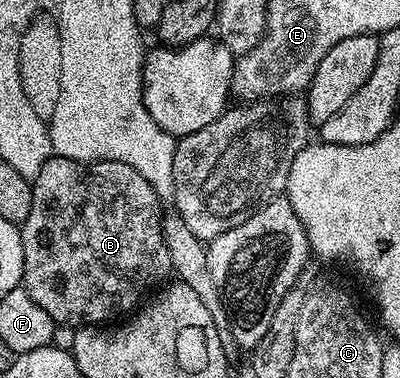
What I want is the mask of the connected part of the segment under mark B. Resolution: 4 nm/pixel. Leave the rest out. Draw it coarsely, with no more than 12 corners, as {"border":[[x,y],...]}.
{"border":[[126,162],[30,181],[22,287],[107,325],[173,275],[162,201]]}

